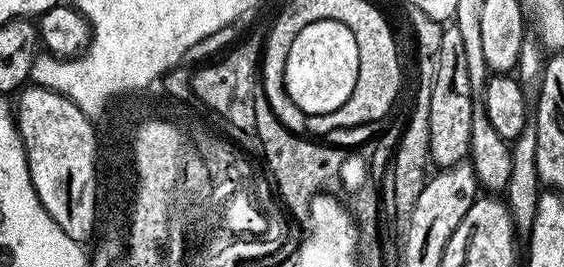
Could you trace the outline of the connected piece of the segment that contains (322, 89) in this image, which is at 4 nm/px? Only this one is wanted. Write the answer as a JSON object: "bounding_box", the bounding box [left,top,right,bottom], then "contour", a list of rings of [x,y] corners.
{"bounding_box":[285,21,359,115],"contour":[[[318,21],[309,23],[302,31],[297,31],[297,39],[293,39],[293,47],[289,47],[289,59],[285,59],[285,87],[289,99],[301,107],[308,115],[325,115],[326,112],[337,111],[349,99],[357,82],[359,71],[359,52],[357,39],[353,31],[345,23],[336,21]]]}

